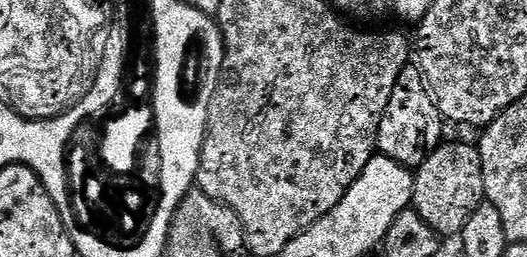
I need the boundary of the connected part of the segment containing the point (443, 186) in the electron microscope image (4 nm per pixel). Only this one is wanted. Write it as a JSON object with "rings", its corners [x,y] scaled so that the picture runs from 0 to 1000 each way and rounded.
{"rings":[[[844,549],[787,669],[780,802],[837,922],[871,918],[880,879],[903,840],[903,817],[920,802],[918,615],[901,553],[856,556]]]}

